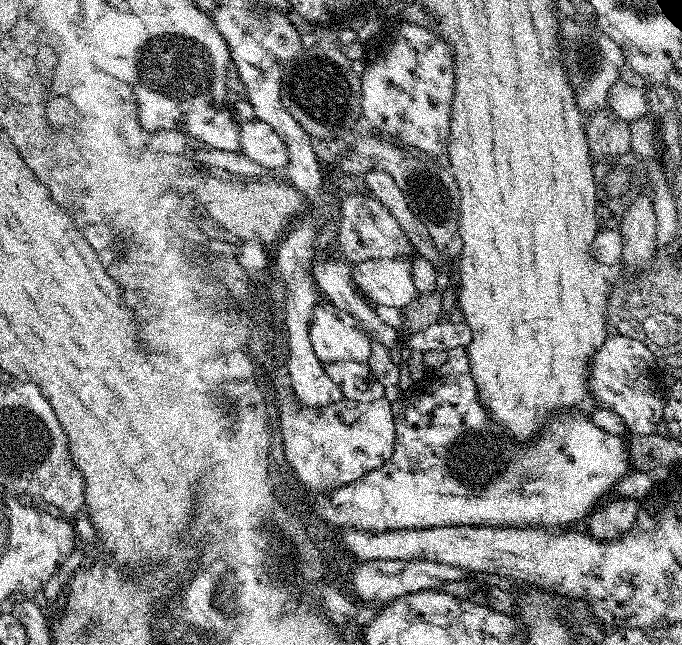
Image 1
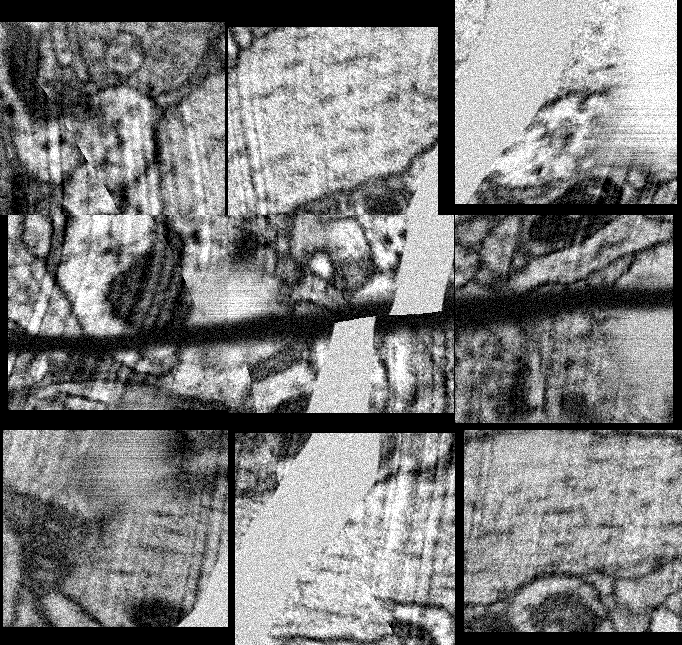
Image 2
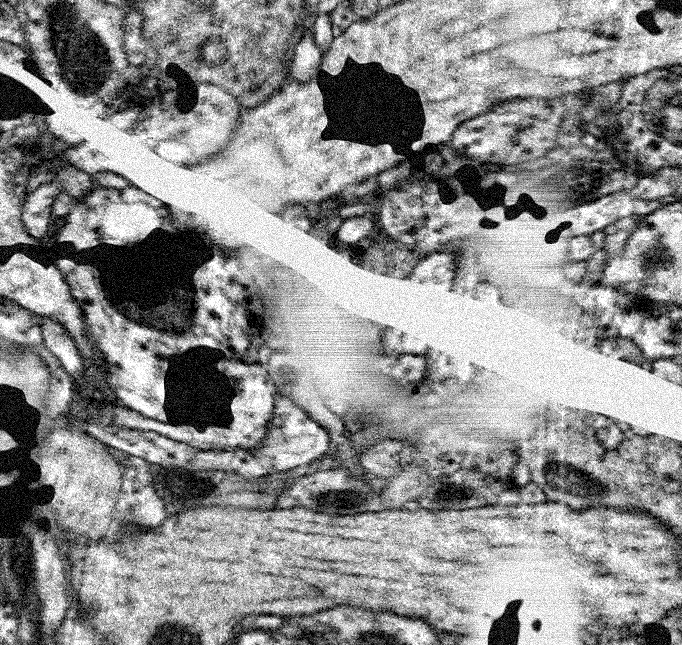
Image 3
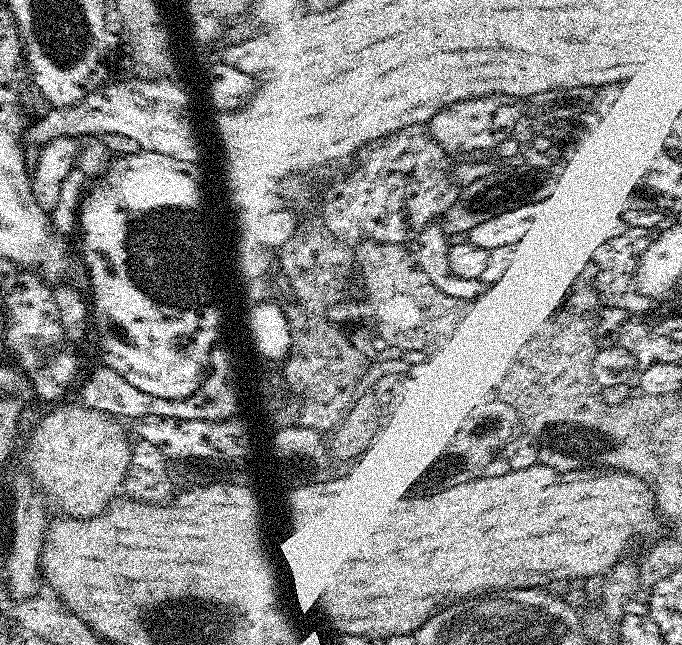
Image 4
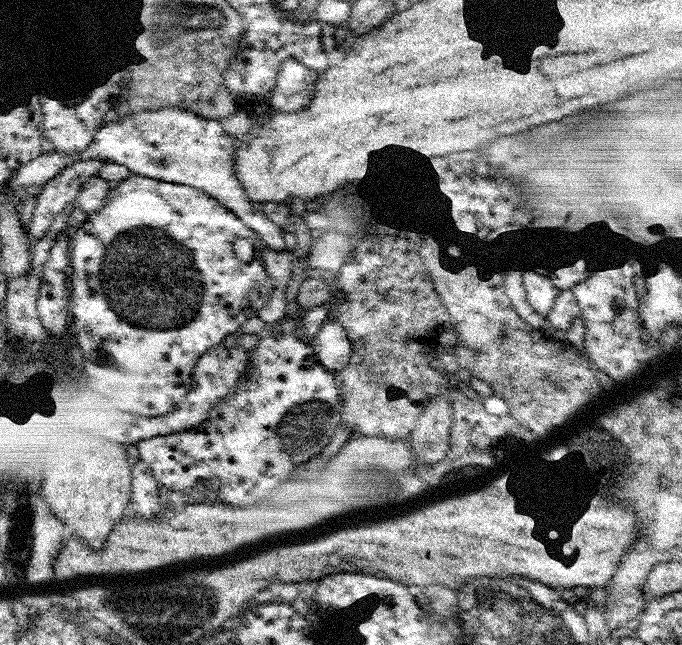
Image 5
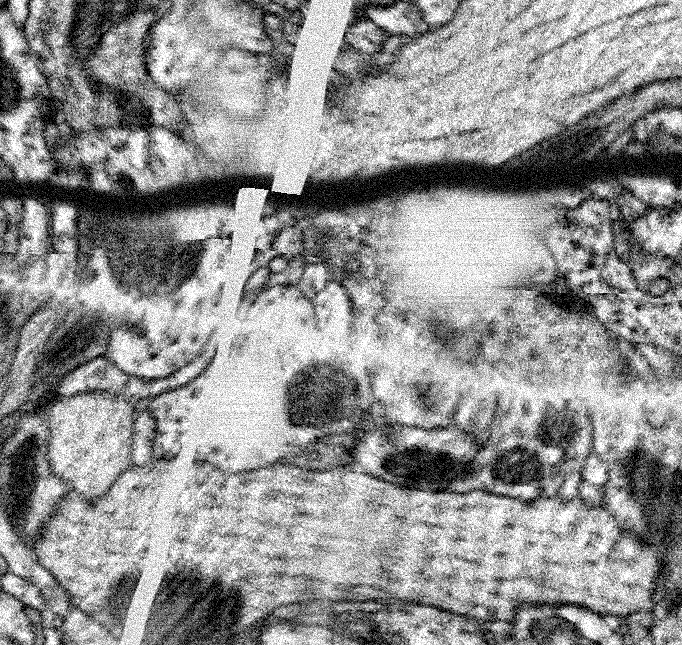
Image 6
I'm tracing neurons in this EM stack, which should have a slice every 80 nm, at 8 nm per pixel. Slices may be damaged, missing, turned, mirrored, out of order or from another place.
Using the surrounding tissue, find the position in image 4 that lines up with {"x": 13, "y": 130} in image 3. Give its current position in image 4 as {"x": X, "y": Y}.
{"x": 0, "y": 86}

